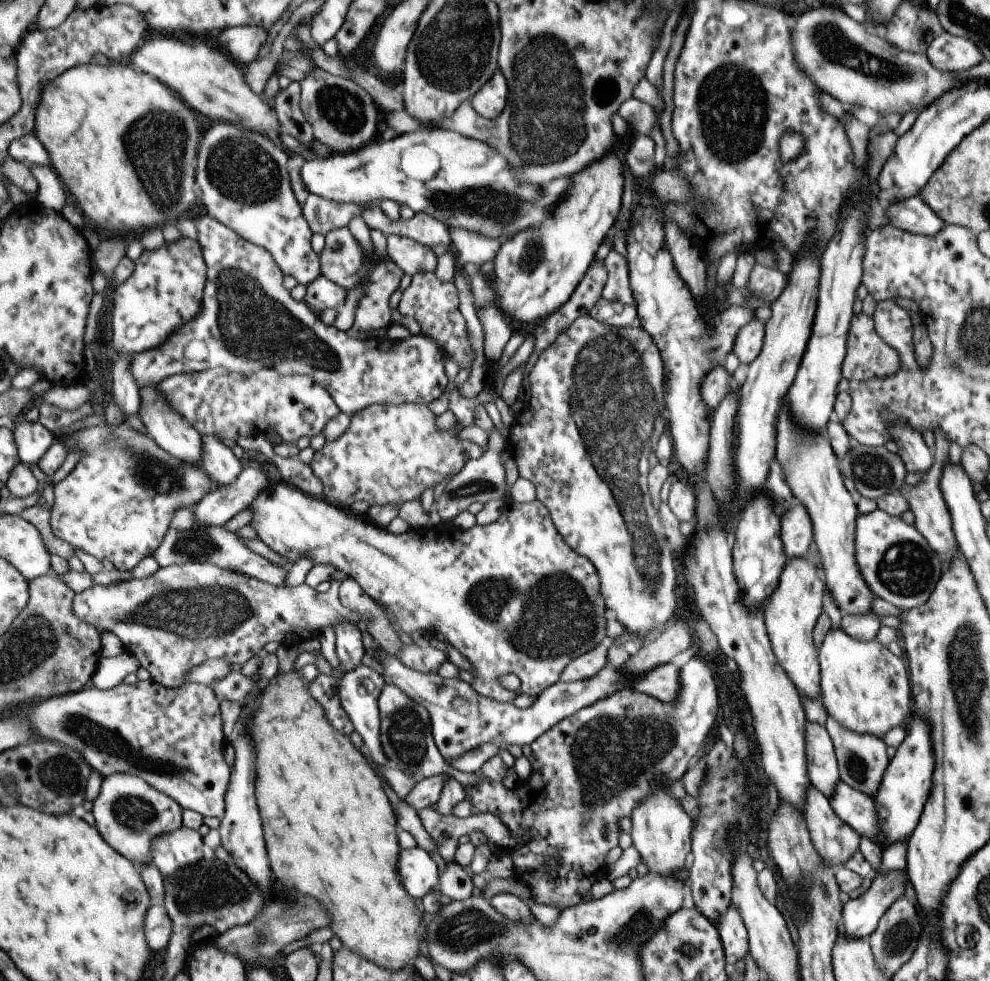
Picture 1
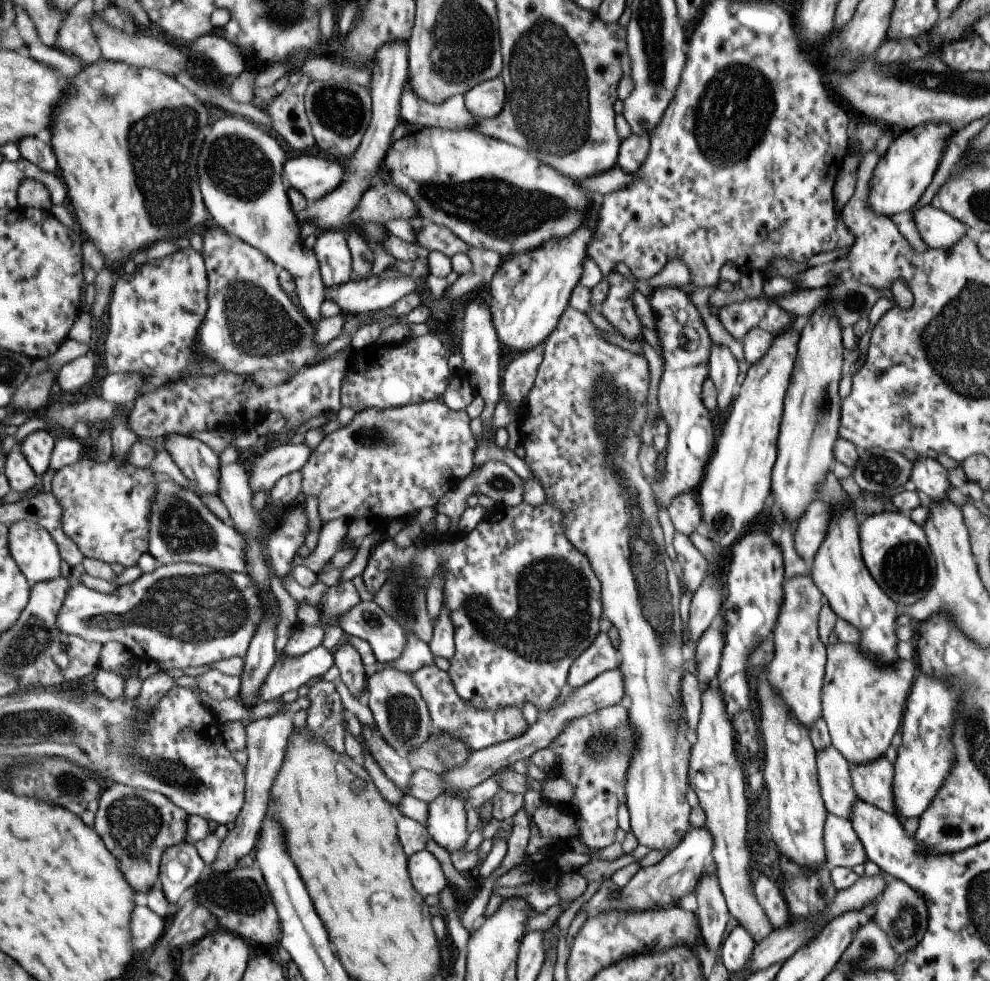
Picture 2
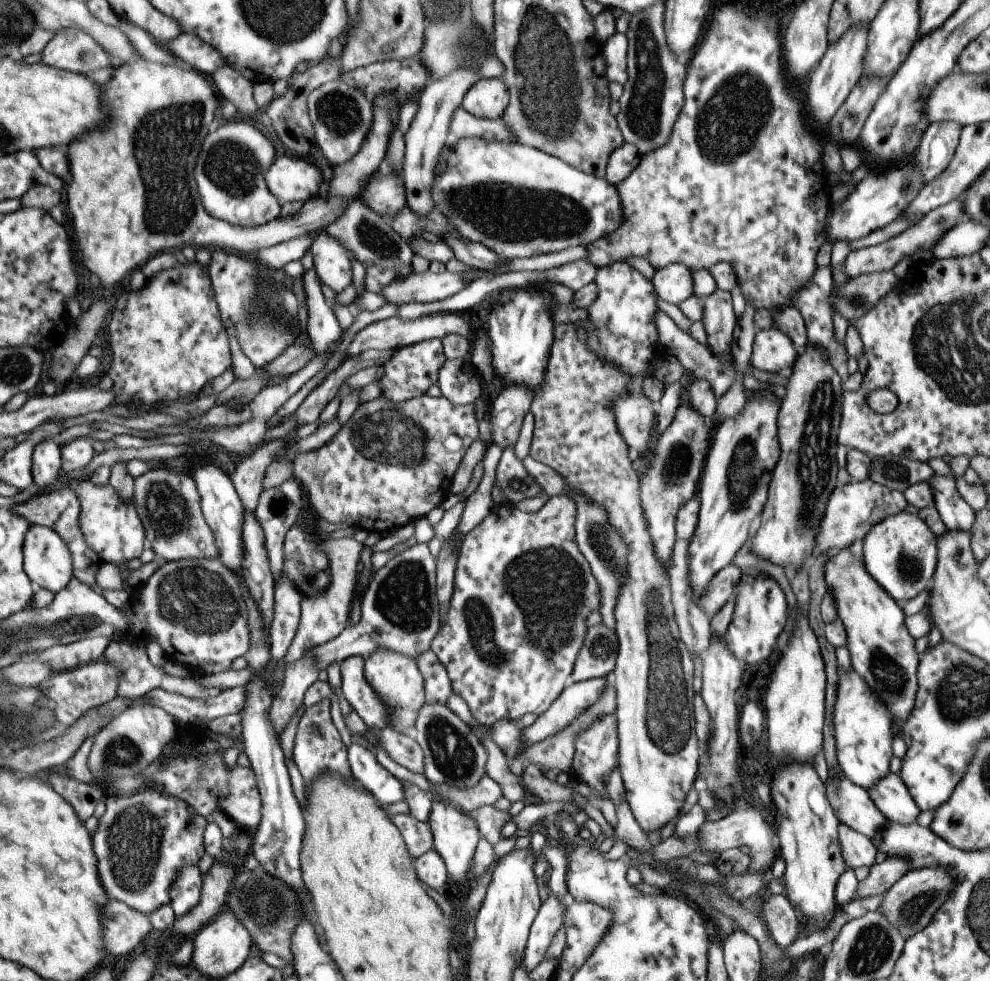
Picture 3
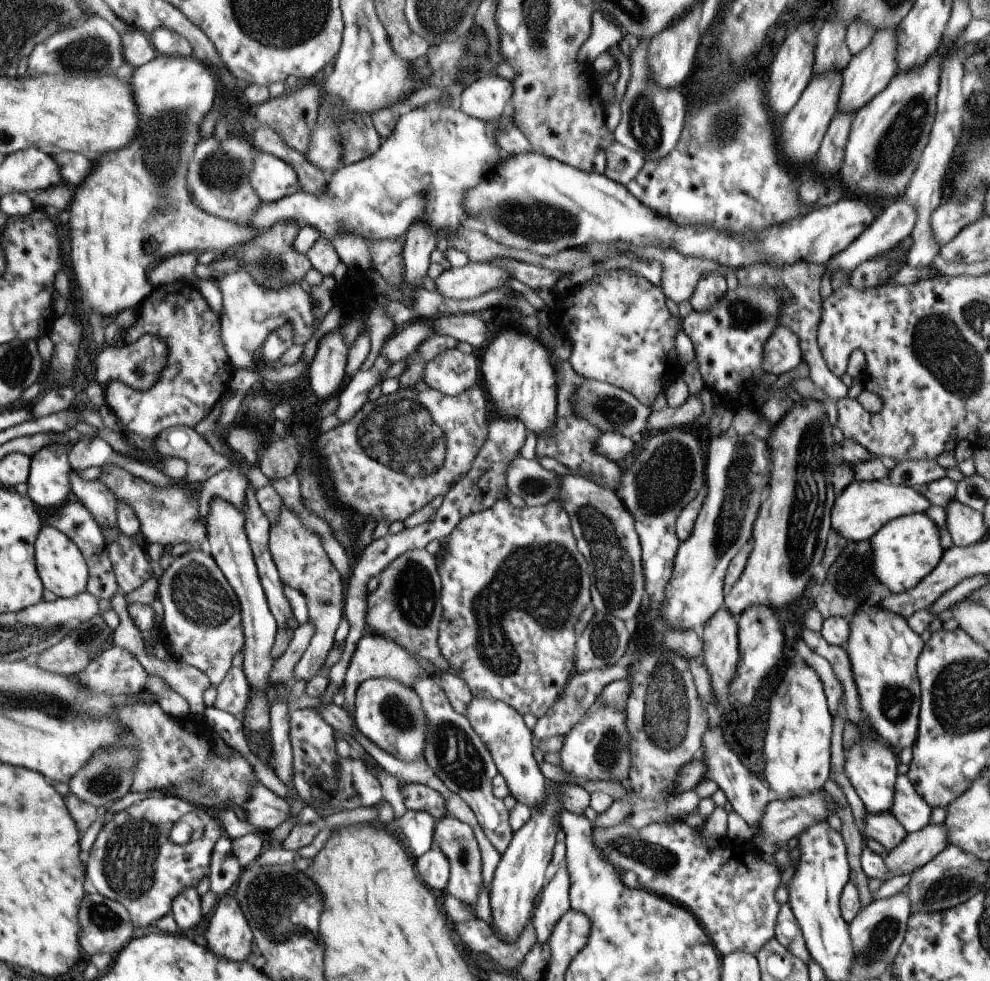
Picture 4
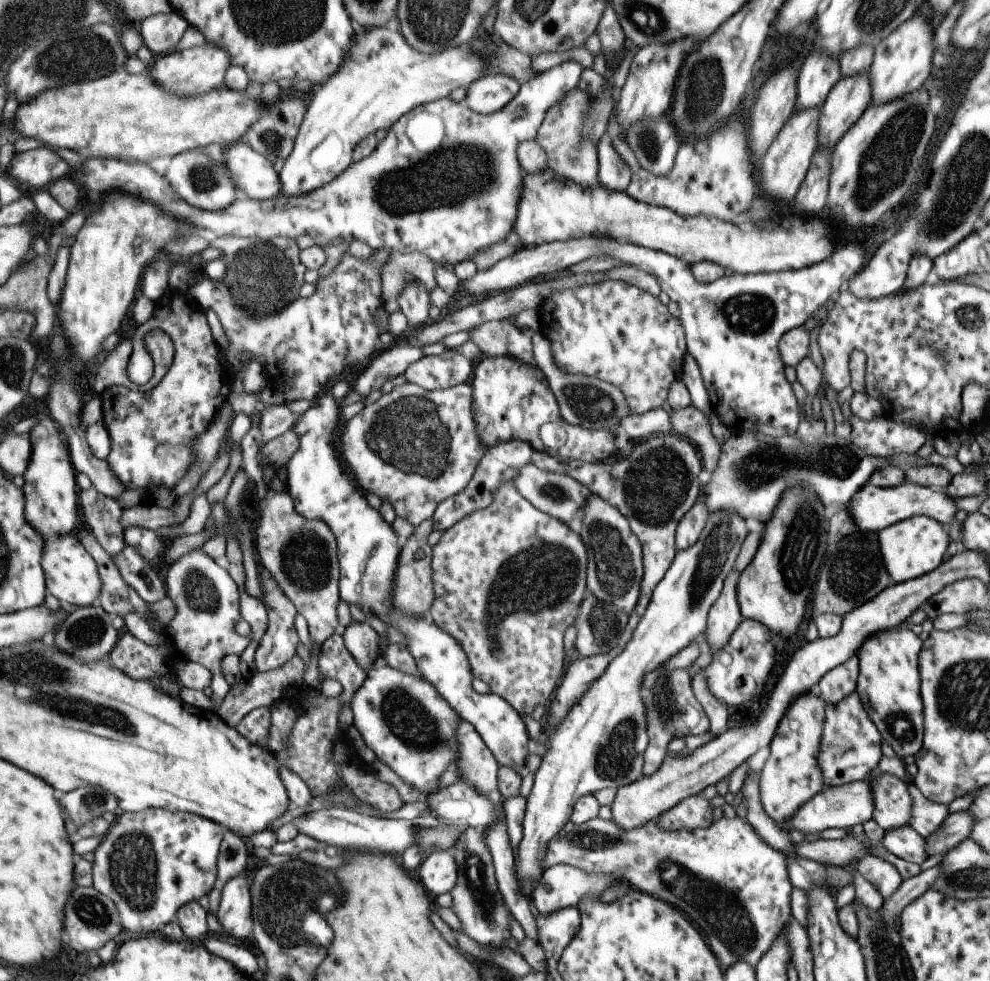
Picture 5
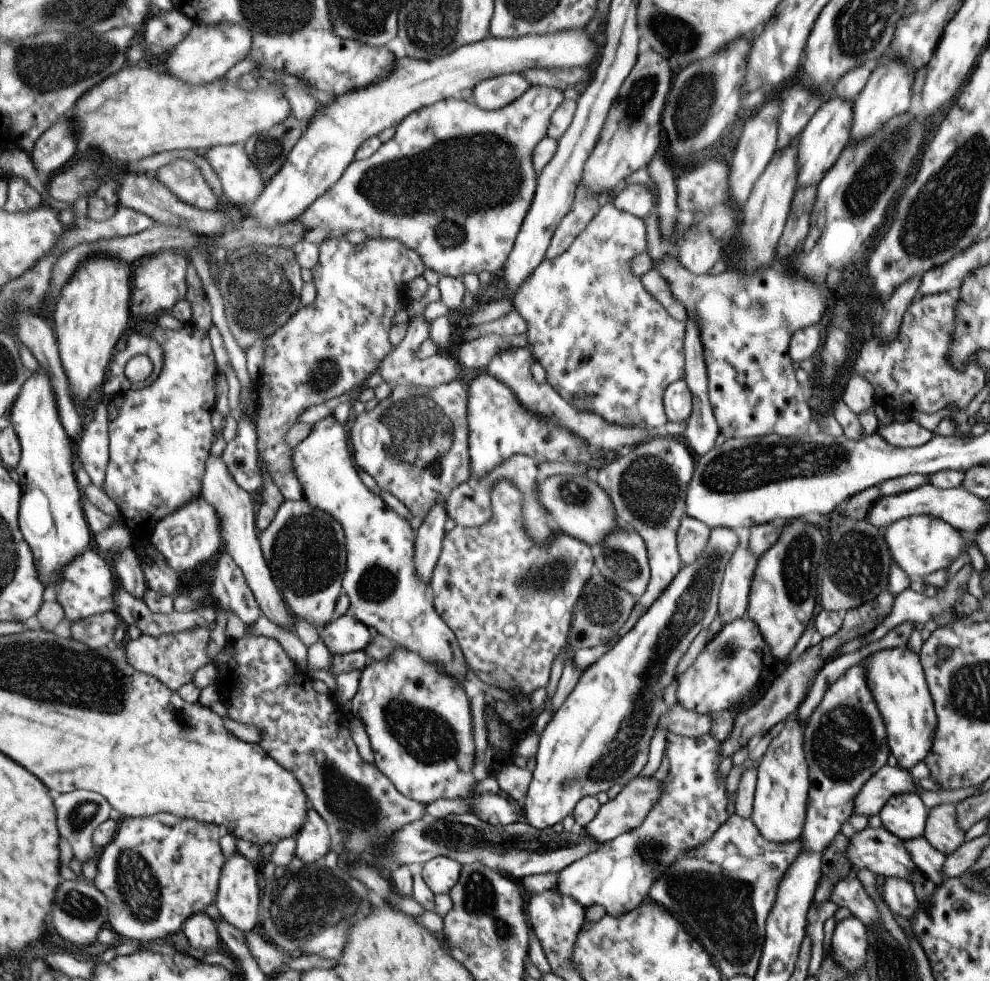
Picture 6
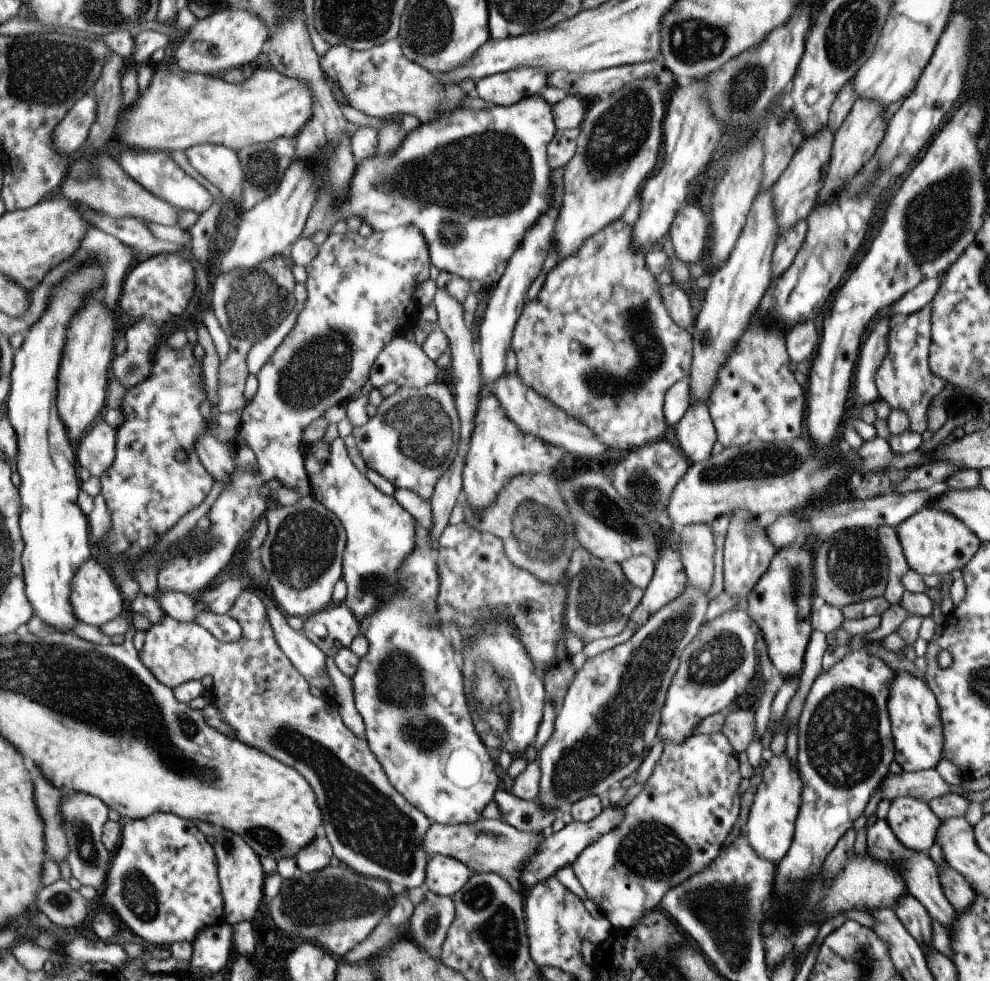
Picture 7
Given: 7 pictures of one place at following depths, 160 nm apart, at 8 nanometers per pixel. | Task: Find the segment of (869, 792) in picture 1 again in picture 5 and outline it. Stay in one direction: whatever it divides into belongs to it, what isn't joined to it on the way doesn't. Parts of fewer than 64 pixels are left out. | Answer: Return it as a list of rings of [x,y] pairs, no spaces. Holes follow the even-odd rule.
[[[912,779],[905,782],[909,798],[911,798],[911,822],[909,827],[923,839],[933,834],[949,814],[947,805],[930,802],[924,798],[912,784]]]

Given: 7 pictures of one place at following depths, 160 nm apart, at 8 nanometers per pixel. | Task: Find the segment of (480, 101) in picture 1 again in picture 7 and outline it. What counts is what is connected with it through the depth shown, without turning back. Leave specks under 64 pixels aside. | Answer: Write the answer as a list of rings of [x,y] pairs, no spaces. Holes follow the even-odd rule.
[[[519,67],[478,80],[473,95],[491,106],[514,105],[522,98],[540,94],[546,87],[546,76],[540,68]]]

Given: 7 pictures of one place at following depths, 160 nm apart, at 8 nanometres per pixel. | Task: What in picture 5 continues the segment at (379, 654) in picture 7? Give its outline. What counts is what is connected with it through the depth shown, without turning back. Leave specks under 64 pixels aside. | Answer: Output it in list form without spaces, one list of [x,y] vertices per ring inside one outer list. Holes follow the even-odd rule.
[[[390,665],[370,668],[365,683],[353,696],[351,708],[354,726],[383,764],[417,789],[422,798],[439,790],[439,776],[451,770],[451,760],[457,754],[453,734],[462,718],[437,687]]]

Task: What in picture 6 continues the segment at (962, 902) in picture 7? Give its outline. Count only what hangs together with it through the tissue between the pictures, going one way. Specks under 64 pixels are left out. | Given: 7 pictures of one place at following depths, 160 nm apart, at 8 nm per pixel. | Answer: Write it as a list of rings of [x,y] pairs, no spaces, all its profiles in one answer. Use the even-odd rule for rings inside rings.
[[[924,835],[902,841],[903,848],[909,853],[911,862],[916,868],[935,885],[938,885],[944,877],[941,875],[941,865],[944,854],[935,850]]]

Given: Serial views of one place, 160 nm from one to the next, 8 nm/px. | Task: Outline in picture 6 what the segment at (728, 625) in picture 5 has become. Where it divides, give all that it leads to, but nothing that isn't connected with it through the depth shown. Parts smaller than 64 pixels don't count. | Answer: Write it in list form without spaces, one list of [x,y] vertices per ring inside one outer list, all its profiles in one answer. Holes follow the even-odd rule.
[[[737,546],[724,568],[716,604],[722,626],[745,617],[751,575],[758,558],[748,548]]]

